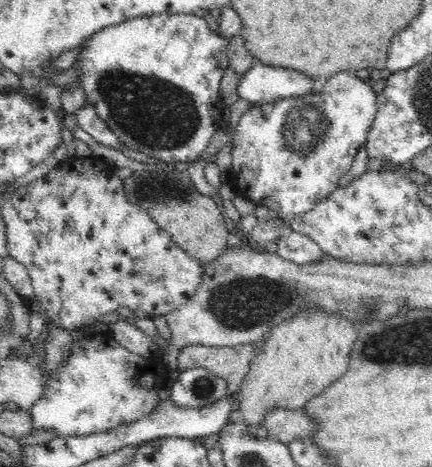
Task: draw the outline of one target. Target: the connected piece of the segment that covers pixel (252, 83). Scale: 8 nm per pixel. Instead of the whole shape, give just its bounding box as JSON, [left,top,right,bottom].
[237,62,321,103]

